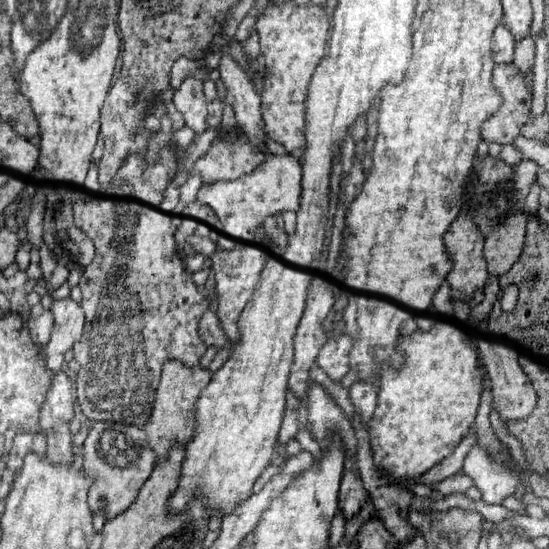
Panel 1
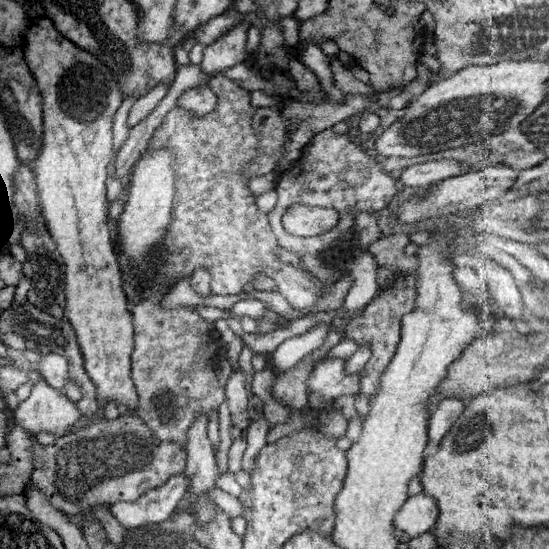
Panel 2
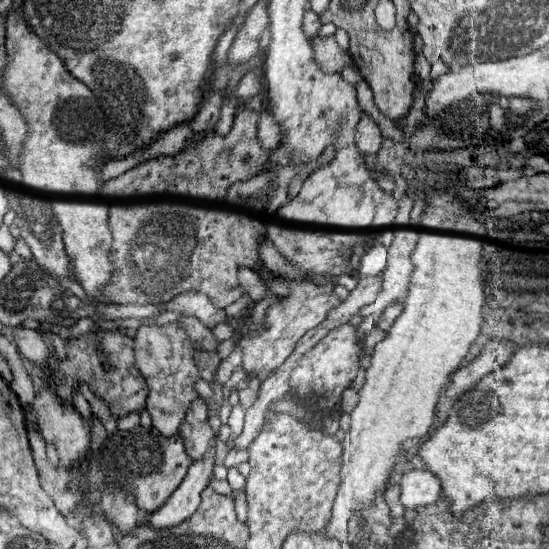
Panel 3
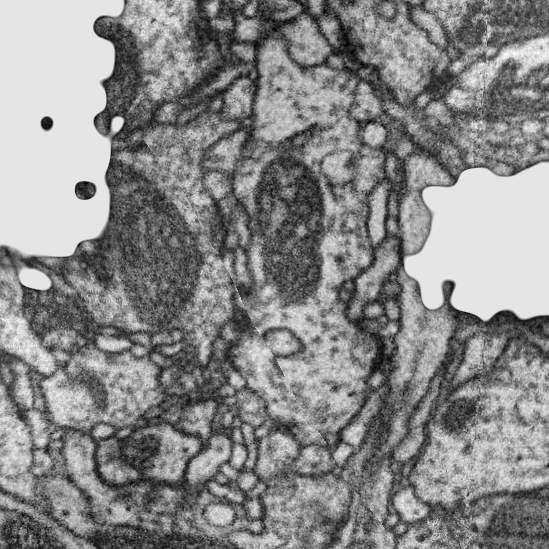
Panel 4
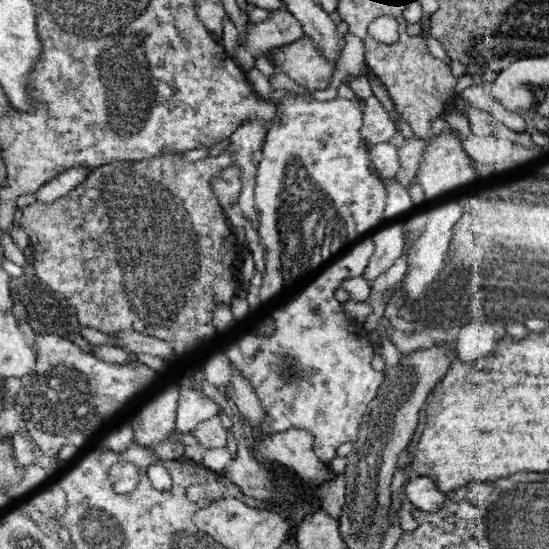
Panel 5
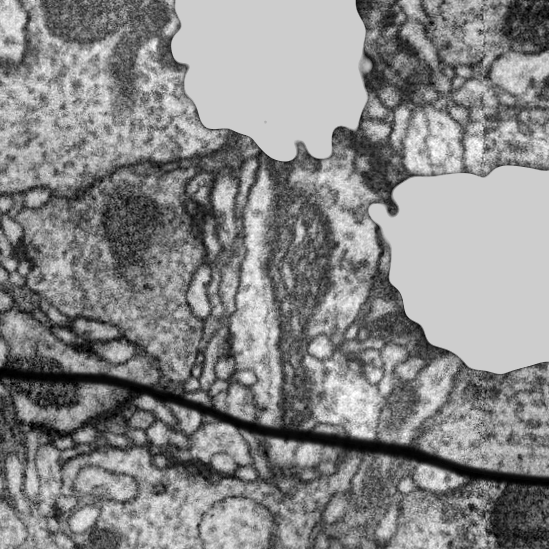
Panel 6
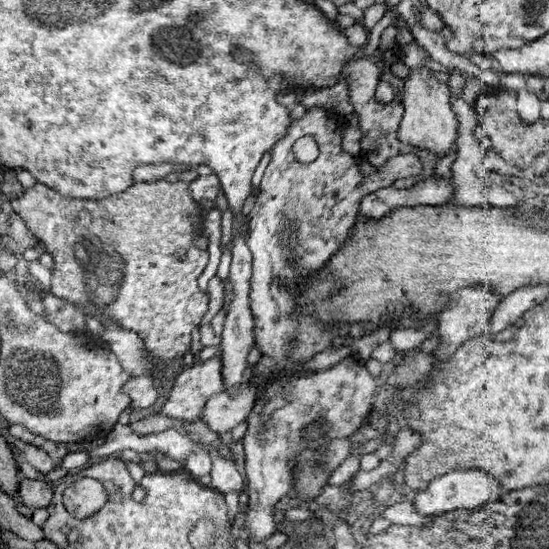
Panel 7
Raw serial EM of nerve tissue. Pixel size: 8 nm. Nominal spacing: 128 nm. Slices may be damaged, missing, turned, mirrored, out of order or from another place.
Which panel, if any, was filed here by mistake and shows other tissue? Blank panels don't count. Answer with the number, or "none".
1

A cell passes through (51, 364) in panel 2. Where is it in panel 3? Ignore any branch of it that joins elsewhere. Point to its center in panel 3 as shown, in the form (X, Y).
(31, 344)

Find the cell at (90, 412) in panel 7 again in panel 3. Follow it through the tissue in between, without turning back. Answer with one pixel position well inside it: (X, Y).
(126, 389)

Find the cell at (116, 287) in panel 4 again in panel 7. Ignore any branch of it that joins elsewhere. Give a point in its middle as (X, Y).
(159, 296)

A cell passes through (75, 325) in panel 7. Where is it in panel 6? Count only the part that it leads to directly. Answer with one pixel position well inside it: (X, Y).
(92, 331)

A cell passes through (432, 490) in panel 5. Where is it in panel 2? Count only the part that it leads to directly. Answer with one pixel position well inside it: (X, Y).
(418, 517)

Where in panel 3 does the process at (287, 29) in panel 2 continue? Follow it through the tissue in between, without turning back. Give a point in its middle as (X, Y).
(312, 24)

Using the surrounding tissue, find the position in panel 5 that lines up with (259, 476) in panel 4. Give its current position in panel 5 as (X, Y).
(240, 453)

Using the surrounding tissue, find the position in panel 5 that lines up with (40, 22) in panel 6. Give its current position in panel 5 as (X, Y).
(44, 20)

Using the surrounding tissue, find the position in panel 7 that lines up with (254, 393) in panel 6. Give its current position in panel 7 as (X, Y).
(249, 376)

